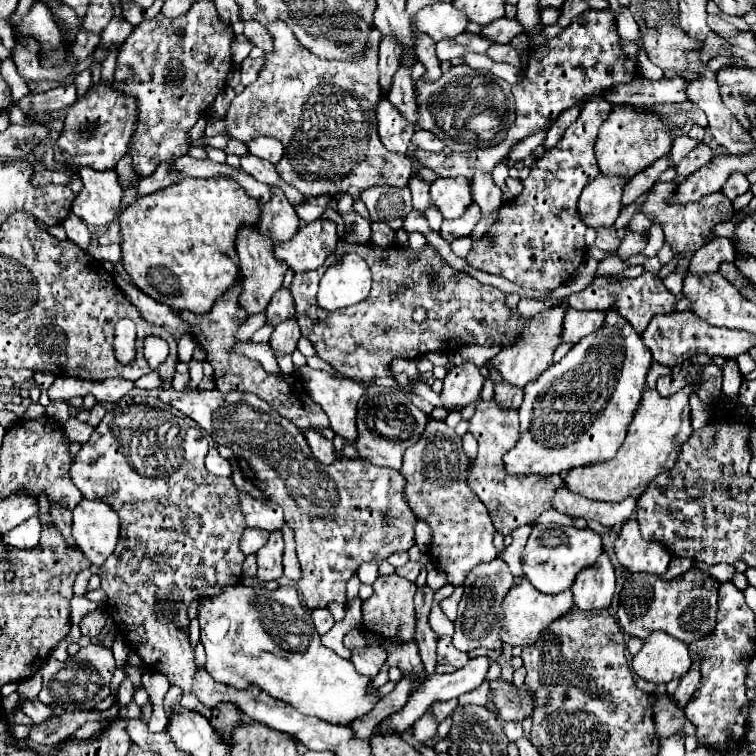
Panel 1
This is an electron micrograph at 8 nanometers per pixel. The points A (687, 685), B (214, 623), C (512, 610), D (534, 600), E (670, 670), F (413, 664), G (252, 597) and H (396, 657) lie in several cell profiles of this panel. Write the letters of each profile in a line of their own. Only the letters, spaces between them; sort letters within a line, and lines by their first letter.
A
B G
C D
E
F H

